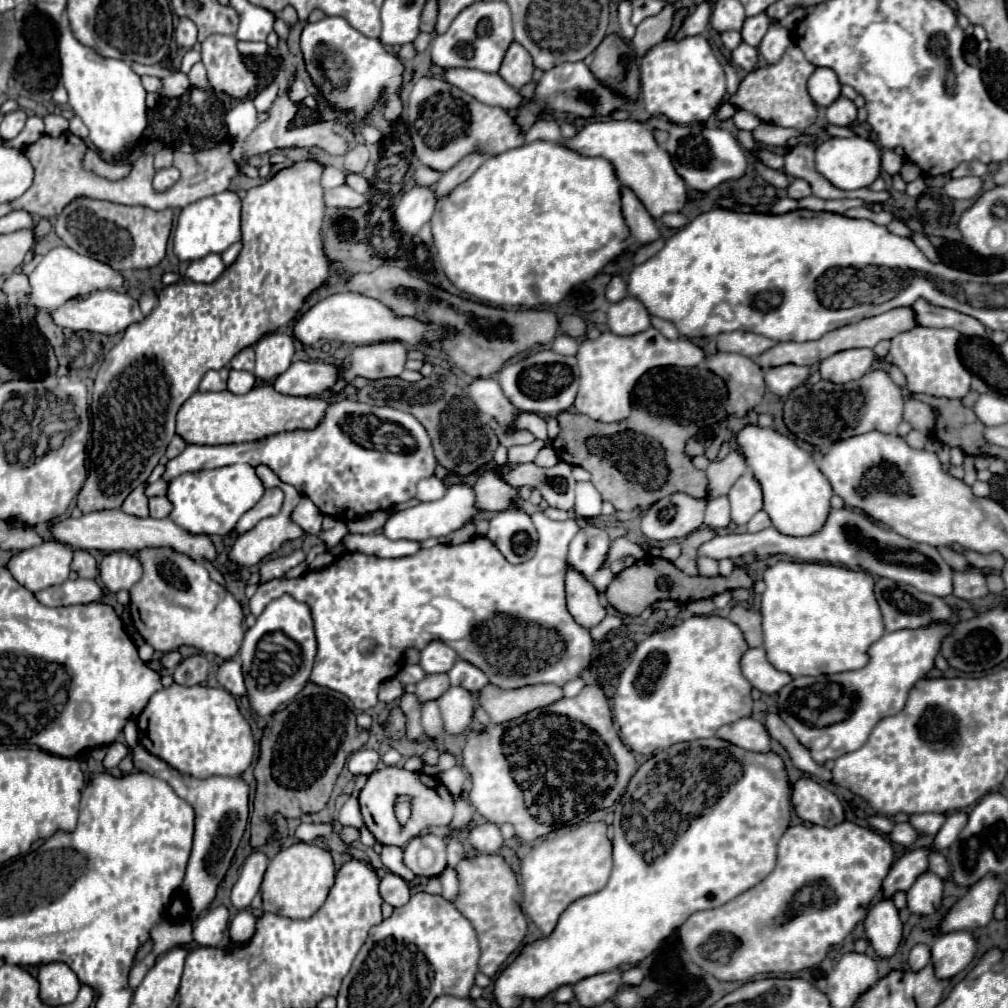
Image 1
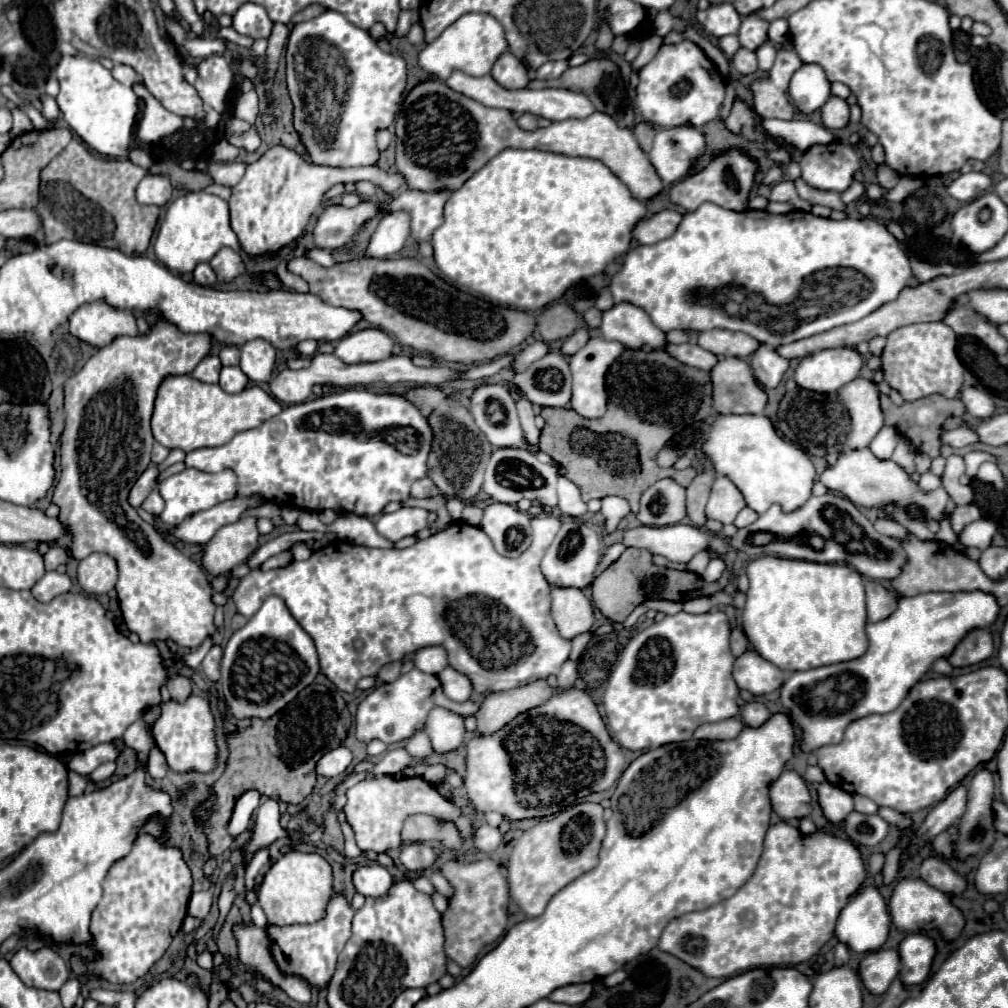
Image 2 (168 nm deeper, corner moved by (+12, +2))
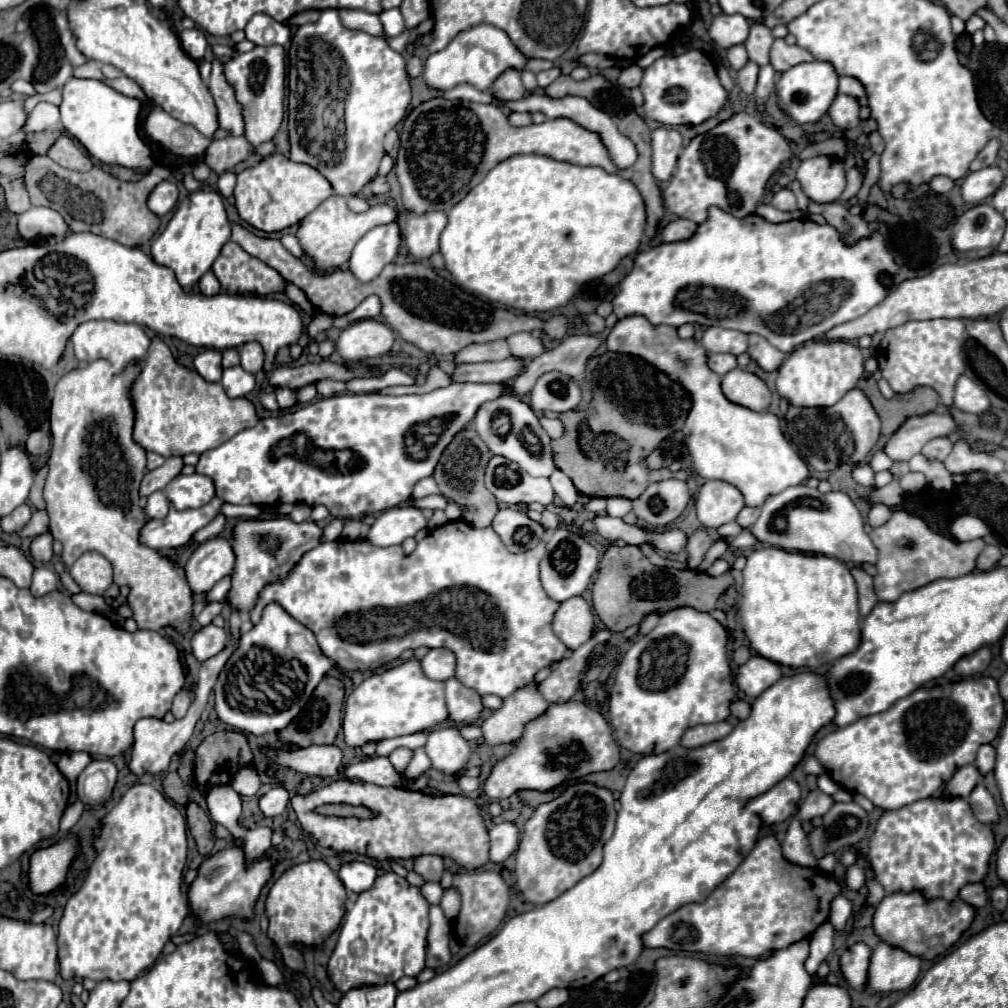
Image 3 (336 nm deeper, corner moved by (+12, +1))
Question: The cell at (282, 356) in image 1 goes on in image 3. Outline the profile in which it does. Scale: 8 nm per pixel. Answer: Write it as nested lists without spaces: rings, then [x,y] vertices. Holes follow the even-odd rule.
[[[249,342],[249,344],[243,344],[241,350],[241,366],[249,372],[249,374],[257,374],[263,370],[263,362],[265,362],[265,354],[263,354],[263,348],[261,344],[257,342]]]

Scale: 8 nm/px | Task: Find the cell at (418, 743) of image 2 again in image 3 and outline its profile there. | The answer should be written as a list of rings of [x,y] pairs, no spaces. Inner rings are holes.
[[[417,748],[417,750],[413,750],[413,758],[411,758],[405,774],[407,774],[411,780],[415,780],[415,778],[419,778],[421,774],[425,774],[429,768],[431,768],[431,764],[429,764],[429,756],[427,756],[425,748]]]

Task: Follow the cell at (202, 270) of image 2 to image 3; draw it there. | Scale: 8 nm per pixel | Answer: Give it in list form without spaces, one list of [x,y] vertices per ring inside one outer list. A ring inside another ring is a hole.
[[[205,272],[205,274],[201,276],[201,280],[199,280],[199,290],[201,290],[203,294],[207,294],[207,296],[213,296],[213,294],[221,292],[221,284],[219,284],[219,280],[215,278],[213,272]]]

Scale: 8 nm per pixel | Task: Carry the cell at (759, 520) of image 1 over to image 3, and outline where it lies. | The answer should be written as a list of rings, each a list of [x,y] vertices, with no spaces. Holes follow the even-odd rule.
[[[745,506],[745,508],[739,512],[739,516],[737,516],[737,524],[743,526],[743,528],[749,528],[749,526],[755,524],[755,520],[757,520],[759,514],[761,514],[759,508],[749,508],[749,506]]]

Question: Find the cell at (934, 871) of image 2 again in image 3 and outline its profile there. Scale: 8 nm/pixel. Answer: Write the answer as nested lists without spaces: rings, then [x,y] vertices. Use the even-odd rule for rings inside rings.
[[[975,882],[975,884],[965,884],[961,890],[959,890],[959,898],[975,908],[981,908],[987,904],[987,892],[983,888],[983,884]]]

